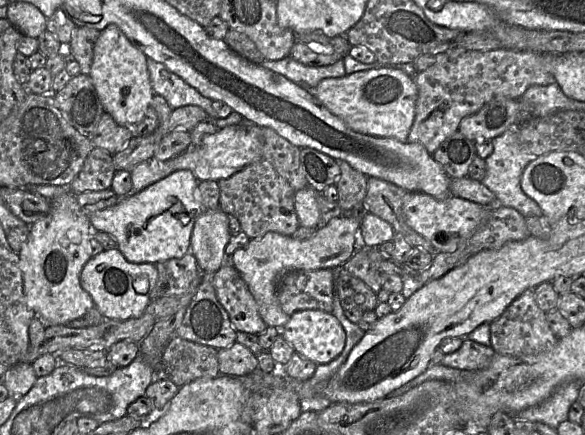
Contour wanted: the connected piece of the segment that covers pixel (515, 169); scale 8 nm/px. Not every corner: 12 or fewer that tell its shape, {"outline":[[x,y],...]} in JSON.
{"outline":[[516,123],[491,140],[481,183],[498,205],[543,216],[521,189],[535,158],[519,145]]}

